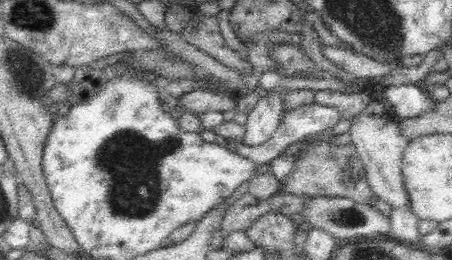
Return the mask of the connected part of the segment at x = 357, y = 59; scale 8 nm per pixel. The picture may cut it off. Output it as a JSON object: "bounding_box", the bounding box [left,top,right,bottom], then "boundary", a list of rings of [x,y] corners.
{"bounding_box":[322,45,395,78],"boundary":[[[341,45],[322,46],[322,54],[331,63],[344,69],[349,75],[358,78],[381,78],[386,76],[395,66],[389,61],[375,61],[366,55],[349,50]]]}

